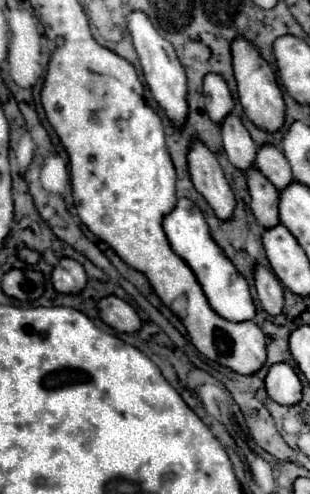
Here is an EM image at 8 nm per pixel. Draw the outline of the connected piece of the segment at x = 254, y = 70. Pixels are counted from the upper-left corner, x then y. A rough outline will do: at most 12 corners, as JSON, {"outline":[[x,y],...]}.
{"outline":[[245,38],[233,42],[239,102],[265,132],[285,124],[271,66]]}

